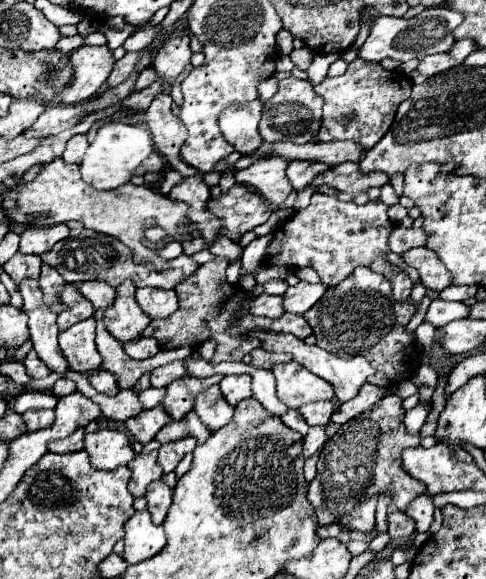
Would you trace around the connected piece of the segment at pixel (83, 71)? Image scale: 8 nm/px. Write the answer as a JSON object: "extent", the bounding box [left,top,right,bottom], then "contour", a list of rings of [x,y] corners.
{"extent":[58,44,114,104],"contour":[[[108,44],[80,46],[70,54],[74,66],[74,82],[58,96],[62,104],[76,104],[92,98],[106,82],[114,66],[114,56]]]}

